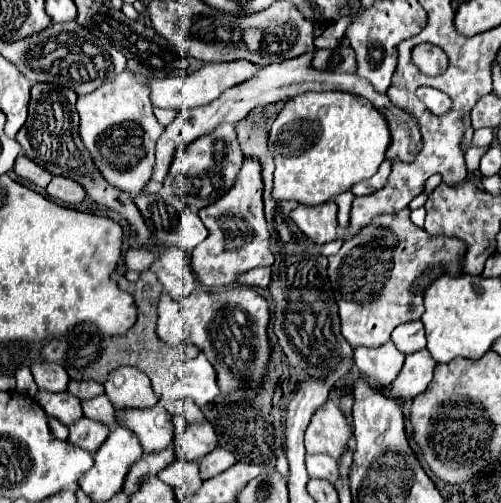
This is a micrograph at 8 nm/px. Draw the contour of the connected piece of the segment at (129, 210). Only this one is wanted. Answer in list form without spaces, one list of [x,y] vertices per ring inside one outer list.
[[[36,83],[30,91],[30,107],[28,107],[28,119],[24,127],[18,131],[16,141],[22,145],[24,153],[44,167],[52,175],[64,175],[68,179],[76,179],[88,193],[88,197],[100,205],[106,205],[114,211],[118,211],[122,217],[128,219],[128,223],[136,229],[138,233],[138,243],[140,245],[152,245],[152,235],[148,227],[144,225],[144,219],[140,211],[134,207],[134,199],[126,193],[120,191],[104,181],[96,165],[92,163],[92,157],[88,155],[86,147],[80,141],[78,135],[78,111],[76,111],[76,93],[68,87],[60,87],[56,83]]]

